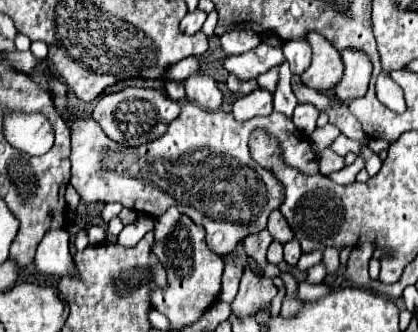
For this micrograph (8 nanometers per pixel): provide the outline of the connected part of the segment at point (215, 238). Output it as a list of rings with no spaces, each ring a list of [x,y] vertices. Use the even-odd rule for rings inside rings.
[[[50,69],[48,81],[52,103],[70,127],[70,185],[80,193],[82,203],[122,203],[148,217],[158,217],[174,205],[206,229],[206,243],[218,255],[234,253],[244,237],[262,231],[268,215],[278,209],[284,199],[282,183],[258,167],[248,153],[248,135],[256,127],[270,131],[282,143],[288,165],[294,165],[294,169],[302,173],[318,173],[308,135],[302,135],[292,119],[276,111],[268,117],[236,121],[232,113],[210,113],[184,101],[178,119],[168,125],[162,137],[140,147],[124,147],[108,139],[94,119],[80,119],[70,111],[68,89]]]

